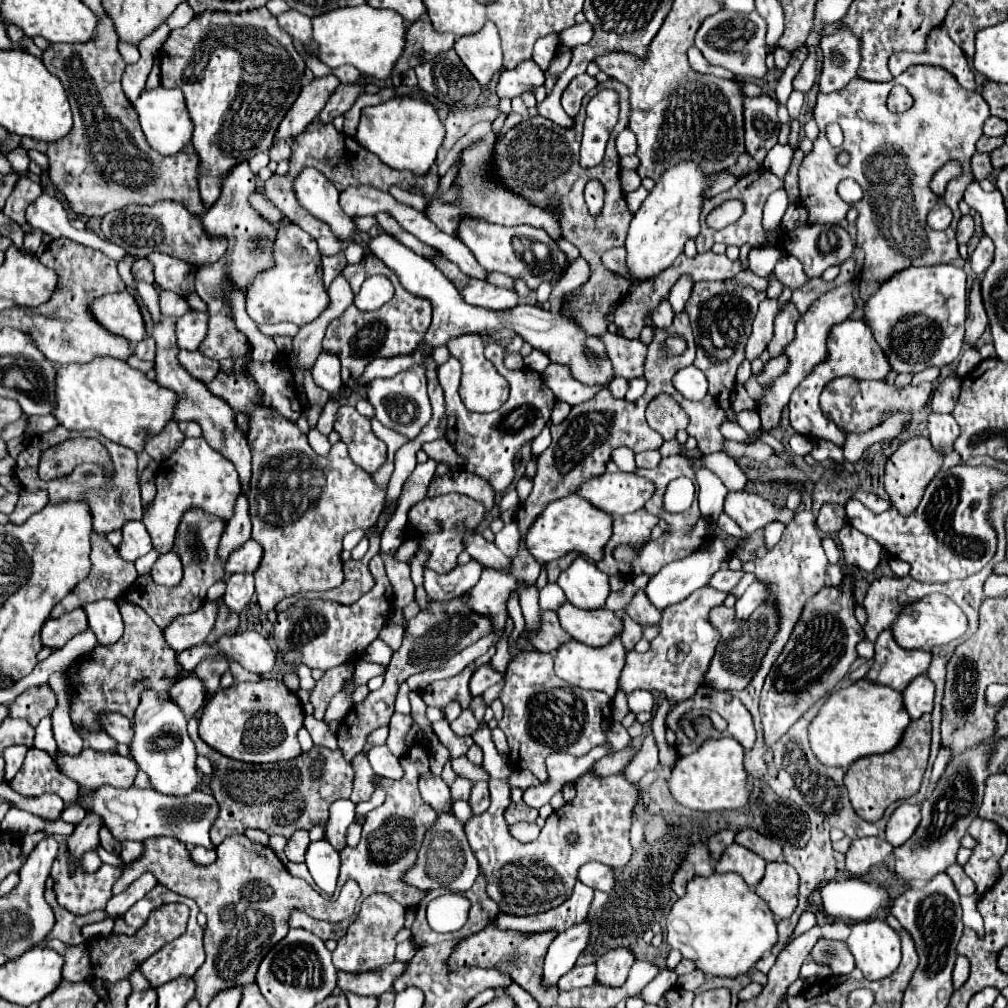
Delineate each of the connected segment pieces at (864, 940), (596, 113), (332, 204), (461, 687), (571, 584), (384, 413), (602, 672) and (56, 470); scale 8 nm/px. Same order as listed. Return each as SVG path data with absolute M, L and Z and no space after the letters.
M882 919L854 923L848 949L856 959L856 967L870 981L888 977L900 965L900 937Z
M602 89L590 99L586 107L584 137L580 149L582 167L596 167L602 163L610 131L618 123L618 113L620 113L620 101L616 89Z
M302 169L294 179L292 189L300 205L316 219L326 221L338 239L346 241L356 231L352 219L346 217L338 205L338 189L318 169Z
M492 645L486 655L478 657L474 663L470 663L470 665L468 665L464 671L460 671L458 675L430 683L430 685L422 691L424 703L426 703L428 707L436 707L436 709L444 709L444 707L446 707L448 703L452 703L452 701L460 703L462 709L470 707L470 703L472 703L472 693L470 693L470 689L468 689L468 681L470 681L474 669L476 669L478 665L490 661L490 659L494 657L494 653L496 653L496 645Z
M576 557L576 559L572 561L572 565L570 565L566 571L560 573L558 585L560 585L562 591L566 593L566 599L568 599L572 605L580 607L580 609L600 609L600 607L604 607L604 601L606 601L606 597L608 597L608 593L610 593L608 575L602 573L594 563L590 563L590 561L584 559L584 557Z
M422 367L406 369L390 379L374 379L366 387L368 399L376 409L376 419L408 439L416 439L432 419L432 405L426 393L426 375Z
M618 635L604 647L588 647L584 643L578 643L576 639L570 639L556 649L554 671L556 671L558 677L562 677L564 681L568 681L576 687L598 689L598 691L608 693L610 698L613 699L616 687L618 687L620 671L622 671L622 665L624 665L624 657L626 657L626 651L624 651L624 645L622 645Z
M70 439L58 443L42 453L40 459L40 477L54 479L70 473L80 463L100 463L106 471L112 469L110 455L106 453L104 445L96 439Z

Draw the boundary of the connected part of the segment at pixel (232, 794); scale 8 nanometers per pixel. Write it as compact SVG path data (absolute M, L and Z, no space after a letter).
M196 715L188 721L188 733L198 755L206 755L212 763L222 759L222 785L212 789L220 807L220 813L210 829L210 839L214 845L220 845L224 837L240 835L246 829L262 829L268 835L276 833L288 839L296 829L310 831L314 825L326 825L330 805L338 799L348 799L352 793L354 773L342 751L312 747L308 753L302 753L290 761L252 765L220 755L216 749L206 745L198 737Z

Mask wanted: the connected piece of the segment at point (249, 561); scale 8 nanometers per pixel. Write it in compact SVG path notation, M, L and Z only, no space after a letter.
M250 539L242 547L238 547L230 553L230 557L224 561L224 571L228 575L232 575L232 573L254 573L260 557L262 557L262 547Z

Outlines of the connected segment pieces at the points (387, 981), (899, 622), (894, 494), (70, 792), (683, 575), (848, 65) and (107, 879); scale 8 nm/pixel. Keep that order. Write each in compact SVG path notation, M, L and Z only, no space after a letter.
M394 961L388 967L374 969L370 973L360 973L360 975L338 971L338 989L342 993L350 991L350 993L356 993L356 995L374 995L374 997L378 997L378 995L392 989L392 981L402 971L404 971L404 963L400 963L400 961Z
M934 593L934 595L928 595L920 601L906 605L898 613L898 617L890 629L892 629L898 645L902 645L906 649L930 651L936 645L944 645L944 643L950 643L950 641L962 637L966 633L966 627L968 627L968 623L966 623L966 615L962 613L962 609L954 601L950 601L946 595Z
M914 437L914 439L904 441L884 465L884 489L890 497L892 507L898 509L898 513L902 513L902 515L914 513L922 499L922 493L926 491L926 485L934 479L934 475L940 471L940 467L942 467L942 455L934 453L930 439Z
M30 749L26 753L24 765L18 771L18 793L22 795L58 794L66 804L75 803L78 796L78 785L68 777L62 777L54 769L52 757L46 751Z
M712 539L708 545L702 545L702 549L698 549L698 553L694 553L694 557L686 557L680 561L672 561L670 565L666 565L658 575L654 575L648 585L646 585L646 595L650 599L650 603L656 609L666 609L668 605L674 605L682 599L686 599L694 589L700 589L704 585L708 585L710 577L720 569L720 563L728 559L728 549L720 539Z
M838 31L830 37L824 37L820 41L820 49L822 49L822 73L820 73L820 93L834 93L844 89L850 79L856 77L858 65L860 65L860 41L850 33L850 31Z
M66 851L66 853L56 857L50 875L54 879L54 891L56 891L58 903L62 907L66 907L68 911L76 913L76 915L86 915L86 913L94 911L94 909L104 909L106 907L106 901L110 899L110 887L118 881L118 877L122 875L122 869L102 863L98 871L86 873L82 865L74 865L70 861L70 853Z

